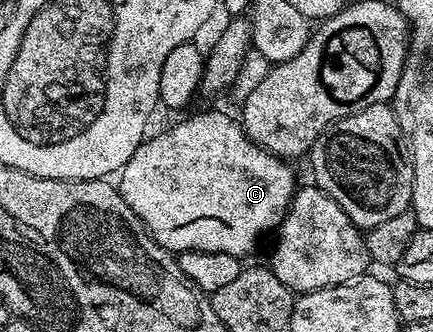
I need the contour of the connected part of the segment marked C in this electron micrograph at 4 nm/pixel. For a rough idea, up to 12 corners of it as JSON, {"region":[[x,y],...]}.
{"region":[[196,114],[120,171],[165,250],[241,259],[294,170],[237,117]]}

